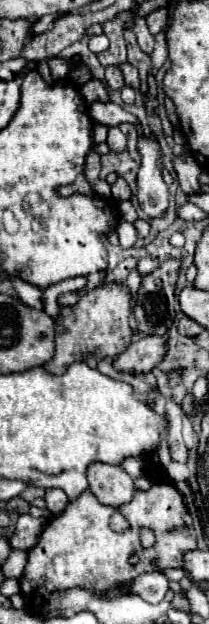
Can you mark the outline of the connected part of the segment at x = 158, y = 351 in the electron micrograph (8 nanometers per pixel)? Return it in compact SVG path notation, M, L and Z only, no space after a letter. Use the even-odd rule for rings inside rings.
M138 336L132 344L114 360L114 366L124 372L146 374L156 368L168 352L168 344L164 336Z

